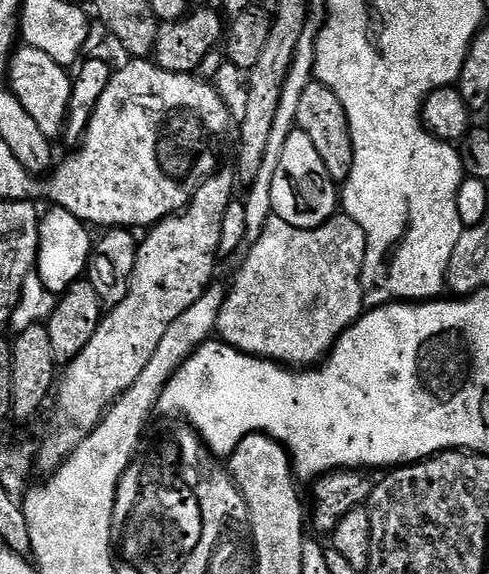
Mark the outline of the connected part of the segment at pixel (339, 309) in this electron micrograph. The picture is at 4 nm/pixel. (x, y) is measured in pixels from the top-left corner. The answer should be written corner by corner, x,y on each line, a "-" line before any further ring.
336,215
328,219
321,227
316,229
302,229
293,227
285,223
285,219
277,216
270,216
267,225
261,233
261,239
253,243
246,250
247,258
243,261
243,266
235,273
235,282
229,285
226,290
224,305
220,309
219,318
216,321
216,330
218,340
224,341
227,345
240,349
242,353
249,354
250,357
265,357
274,359
287,367
311,367
316,363
322,362
331,348
337,343
340,335
349,328
355,321
359,320
365,312
363,304
363,284
361,275
363,274
363,264
365,263
365,251
367,250
367,240
365,231
357,227
357,223
346,215

